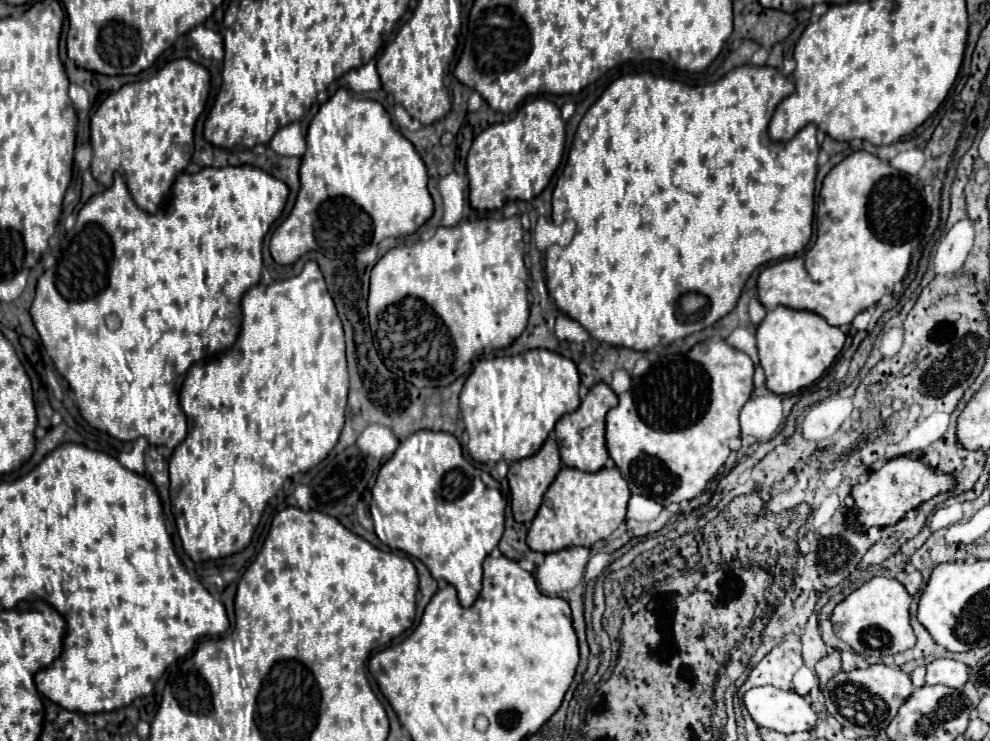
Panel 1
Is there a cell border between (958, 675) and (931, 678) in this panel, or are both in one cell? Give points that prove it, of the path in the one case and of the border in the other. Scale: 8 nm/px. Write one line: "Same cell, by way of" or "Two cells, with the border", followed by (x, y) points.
Same cell, by way of (945, 677)

